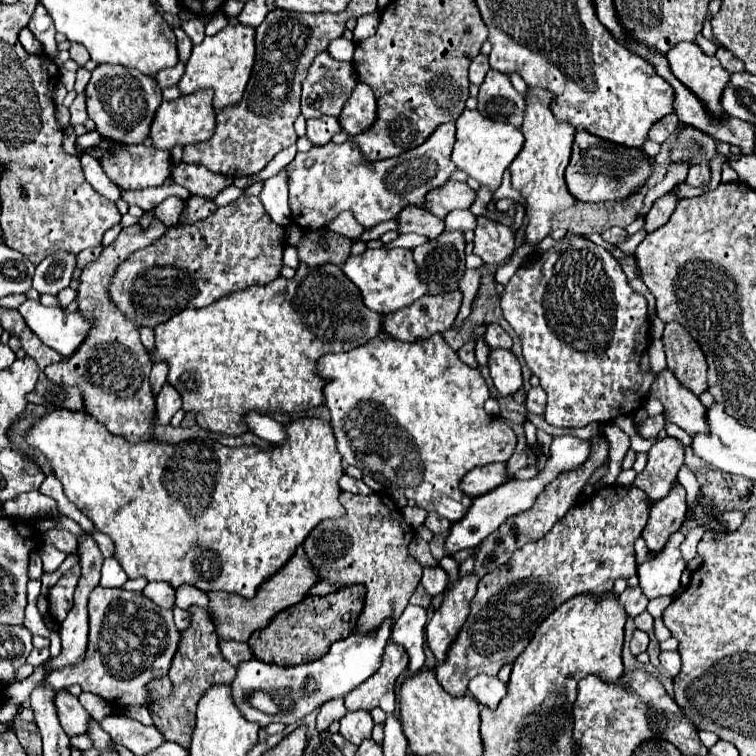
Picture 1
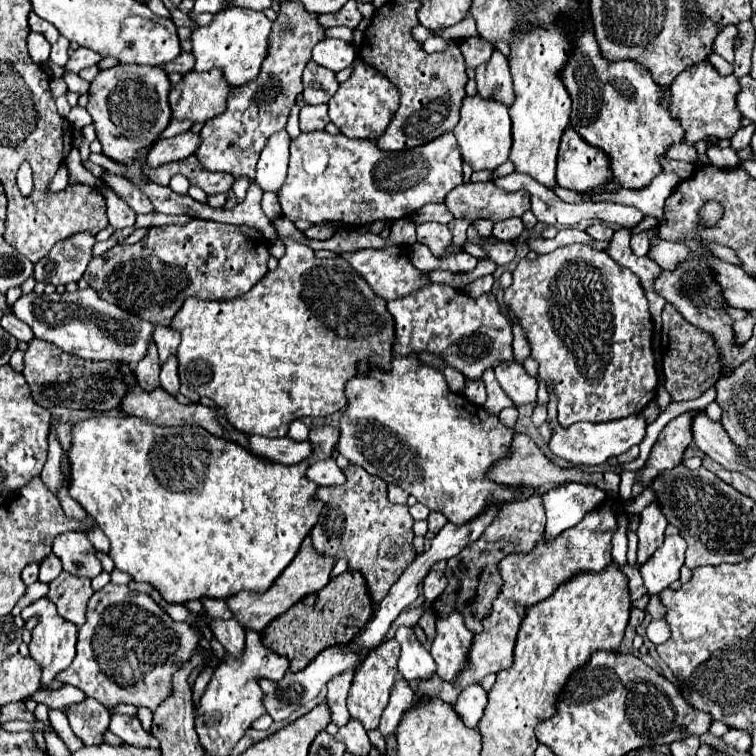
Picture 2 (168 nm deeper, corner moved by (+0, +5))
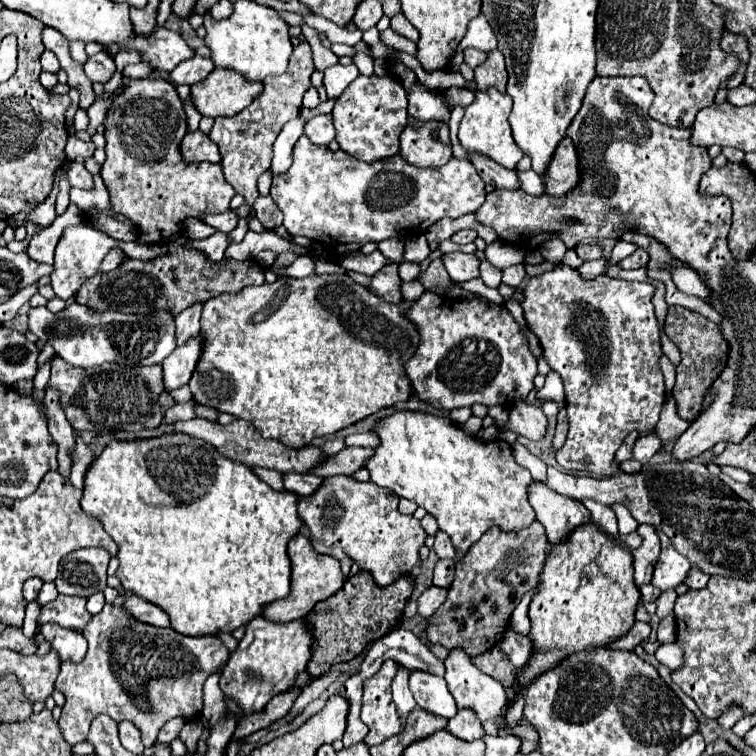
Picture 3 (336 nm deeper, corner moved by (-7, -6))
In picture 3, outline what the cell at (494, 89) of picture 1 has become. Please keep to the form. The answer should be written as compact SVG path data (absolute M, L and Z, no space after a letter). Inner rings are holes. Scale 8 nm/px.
M499 50L489 52L487 60L475 68L475 82L477 90L487 92L489 88L497 88L499 92L505 92L507 86L507 70L505 70L505 56Z

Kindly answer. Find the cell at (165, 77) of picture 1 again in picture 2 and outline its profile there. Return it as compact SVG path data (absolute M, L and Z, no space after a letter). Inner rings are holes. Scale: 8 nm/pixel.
M182 51L174 61L168 61L168 65L164 65L164 71L166 73L174 73L176 71L176 73L184 75L184 73L190 73L194 69L194 63L196 63L194 55Z

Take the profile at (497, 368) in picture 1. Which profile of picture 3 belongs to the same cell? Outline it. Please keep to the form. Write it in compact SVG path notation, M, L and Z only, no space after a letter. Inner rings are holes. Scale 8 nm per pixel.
M515 400L509 410L509 420L505 426L499 428L499 432L511 430L515 434L527 436L529 440L539 440L547 430L547 418L539 406L533 406L525 400Z

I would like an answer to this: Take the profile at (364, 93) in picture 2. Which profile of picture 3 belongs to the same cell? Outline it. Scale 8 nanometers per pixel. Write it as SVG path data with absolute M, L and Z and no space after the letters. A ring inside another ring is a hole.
M357 76L355 82L339 96L333 108L333 124L341 150L363 162L375 162L395 156L399 150L399 134L407 124L407 92L389 76Z

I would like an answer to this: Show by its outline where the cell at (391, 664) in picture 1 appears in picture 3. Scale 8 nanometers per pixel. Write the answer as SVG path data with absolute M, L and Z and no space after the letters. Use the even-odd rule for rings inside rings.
M385 660L379 672L363 684L361 720L369 728L369 734L363 740L367 746L377 746L401 730L401 720L391 700L391 680L395 678L395 668L399 668L395 660Z

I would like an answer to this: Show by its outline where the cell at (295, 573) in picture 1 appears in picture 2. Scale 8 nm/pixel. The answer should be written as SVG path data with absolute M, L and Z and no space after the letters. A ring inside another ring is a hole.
M306 537L300 545L300 551L296 553L294 561L280 573L280 577L274 581L274 585L266 591L266 593L254 593L254 591L240 591L236 595L232 595L230 599L226 599L230 611L234 613L234 619L240 621L242 627L246 629L256 629L262 631L268 627L268 623L272 619L276 619L278 615L286 613L294 603L298 603L300 599L304 599L310 593L320 591L322 587L328 585L330 581L330 571L334 567L336 559L330 555L322 555L312 547L310 537Z

